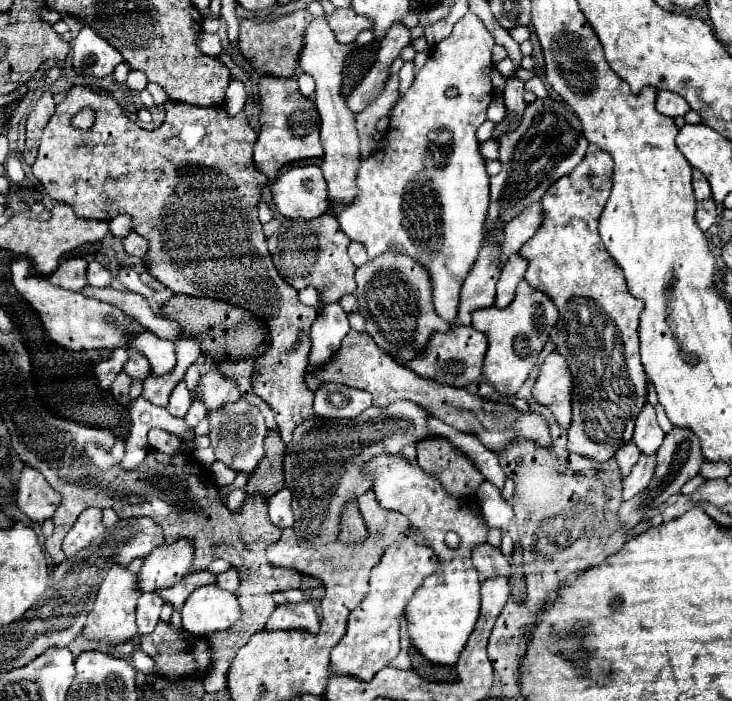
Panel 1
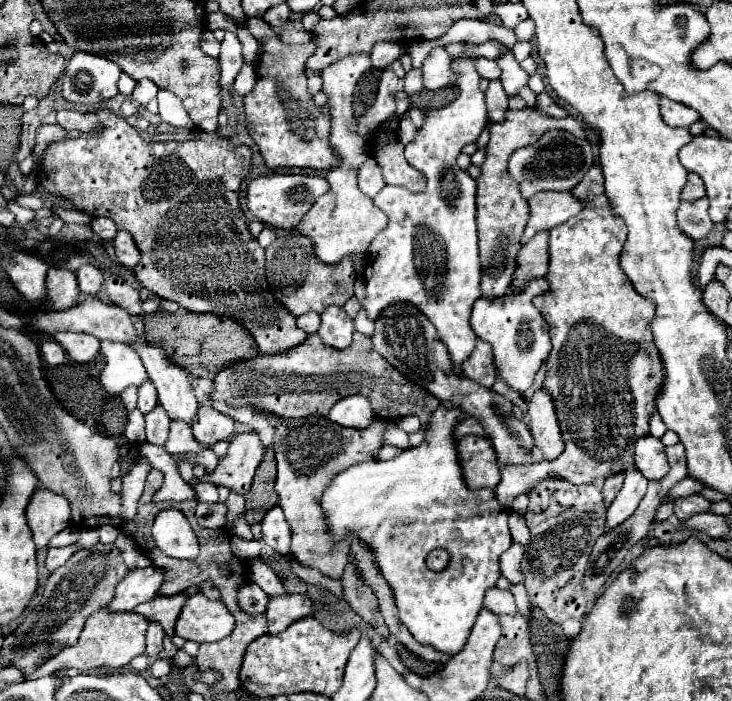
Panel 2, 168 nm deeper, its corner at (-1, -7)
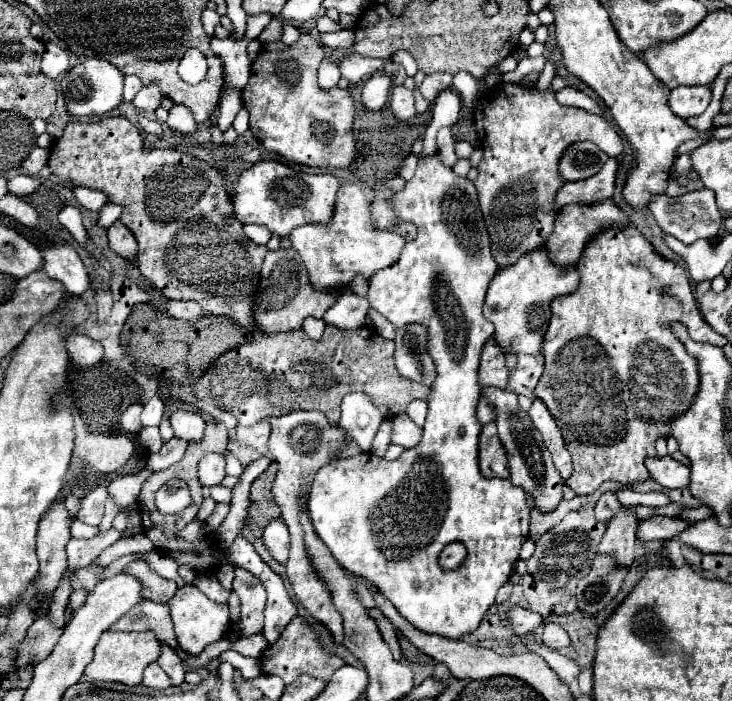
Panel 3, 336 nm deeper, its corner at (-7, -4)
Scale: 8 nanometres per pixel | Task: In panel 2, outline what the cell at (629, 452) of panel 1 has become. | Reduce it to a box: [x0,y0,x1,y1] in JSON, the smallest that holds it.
[603,471,627,505]

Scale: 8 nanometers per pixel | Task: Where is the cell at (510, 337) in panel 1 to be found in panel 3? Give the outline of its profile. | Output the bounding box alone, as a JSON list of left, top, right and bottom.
[483,246,579,354]

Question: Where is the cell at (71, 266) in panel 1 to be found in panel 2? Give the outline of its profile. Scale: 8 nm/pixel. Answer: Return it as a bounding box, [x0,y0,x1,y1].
[47,267,79,311]

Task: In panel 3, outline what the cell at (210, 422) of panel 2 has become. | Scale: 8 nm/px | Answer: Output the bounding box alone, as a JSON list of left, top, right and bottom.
[199,454,225,486]

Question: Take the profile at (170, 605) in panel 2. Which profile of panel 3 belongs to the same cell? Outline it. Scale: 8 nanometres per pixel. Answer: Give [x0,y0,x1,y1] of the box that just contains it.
[109,600,179,650]

